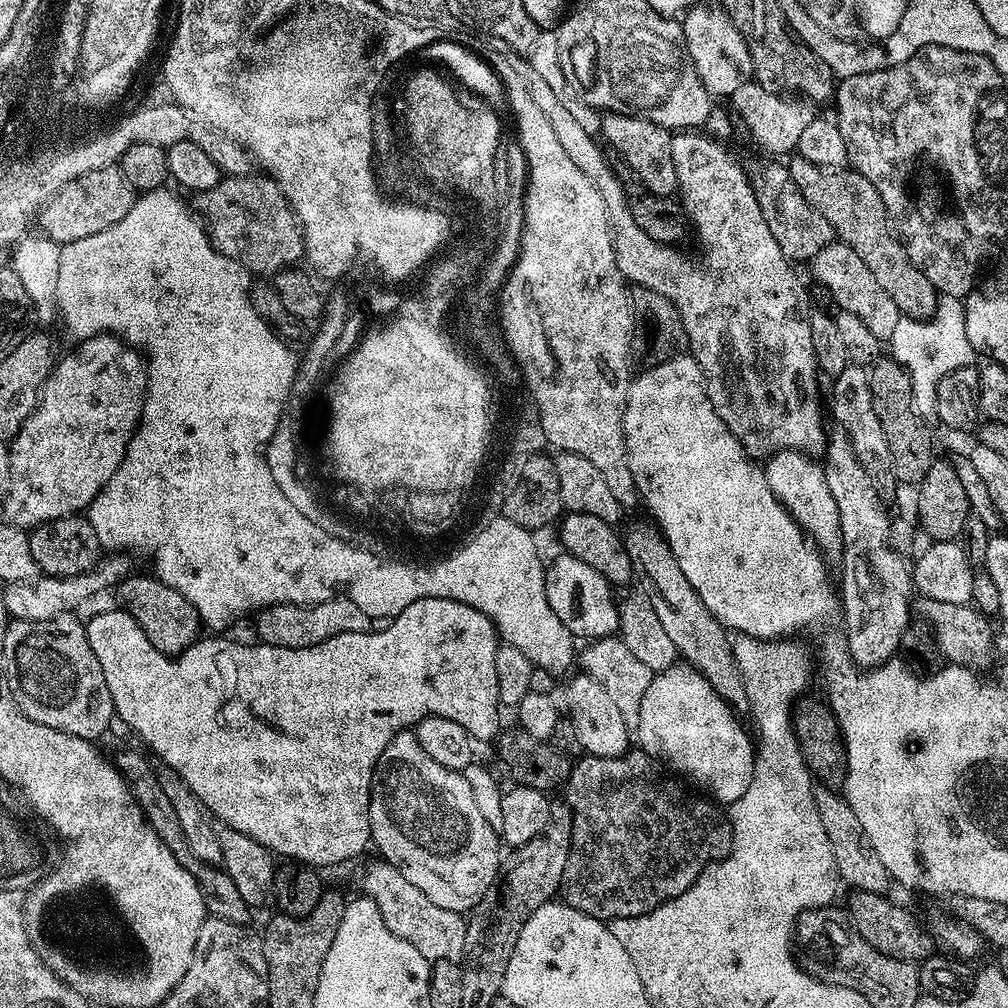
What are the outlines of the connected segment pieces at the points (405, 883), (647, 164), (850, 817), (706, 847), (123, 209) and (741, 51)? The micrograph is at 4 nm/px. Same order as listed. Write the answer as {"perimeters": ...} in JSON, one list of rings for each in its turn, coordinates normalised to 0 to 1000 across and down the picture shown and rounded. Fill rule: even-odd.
{"perimeters":[[[[374,852],[374,857],[369,857],[361,865],[360,888],[365,889],[375,899],[379,907],[379,915],[395,931],[407,935],[411,942],[421,949],[422,953],[451,952],[455,953],[462,936],[463,916],[461,910],[450,903],[438,903],[432,895],[427,895],[415,879],[411,879],[399,863],[386,857],[384,853]]],[[[605,111],[596,118],[595,131],[597,135],[603,138],[604,145],[623,162],[623,167],[627,170],[624,172],[634,179],[643,190],[651,188],[653,190],[670,191],[674,188],[675,182],[673,181],[673,173],[671,172],[671,162],[667,156],[668,132],[664,128],[653,125],[636,115],[623,115],[619,111]]],[[[813,780],[806,787],[812,812],[815,812],[815,819],[819,819],[819,827],[823,831],[823,843],[827,843],[827,855],[829,856],[829,867],[834,874],[842,878],[842,882],[851,885],[872,885],[880,886],[883,878],[883,870],[879,859],[865,846],[865,841],[857,832],[857,824],[851,815],[847,804],[837,795],[832,785],[821,780]]],[[[624,744],[618,746],[616,750],[585,750],[579,748],[576,751],[575,755],[572,753],[568,757],[567,766],[562,775],[562,783],[563,782],[562,797],[567,803],[567,842],[562,851],[560,874],[556,876],[559,896],[565,898],[577,907],[585,907],[600,915],[606,915],[613,911],[639,909],[642,905],[647,905],[653,899],[657,899],[662,893],[673,891],[673,887],[680,885],[696,868],[703,857],[708,857],[711,853],[716,853],[722,848],[722,844],[726,841],[726,815],[722,813],[719,803],[711,800],[705,793],[699,792],[697,789],[694,789],[695,791],[686,790],[685,787],[678,786],[669,775],[662,774],[647,759],[650,758],[648,751],[634,744]]],[[[118,166],[80,170],[61,185],[39,208],[39,229],[61,244],[77,240],[77,236],[89,236],[89,232],[97,232],[113,224],[113,220],[125,216],[131,206],[132,197],[133,188]]],[[[690,2],[678,13],[677,23],[681,50],[688,62],[688,69],[692,69],[692,77],[696,77],[696,85],[710,97],[724,97],[732,85],[743,82],[747,78],[744,50],[738,36],[728,26],[717,7]]]]}

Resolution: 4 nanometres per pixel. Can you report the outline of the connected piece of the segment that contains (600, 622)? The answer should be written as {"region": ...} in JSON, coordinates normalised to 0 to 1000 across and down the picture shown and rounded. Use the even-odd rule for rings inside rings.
{"region":[[[556,550],[551,556],[552,553],[543,561],[540,569],[546,605],[550,605],[550,609],[558,613],[568,632],[594,633],[608,630],[615,622],[615,604],[613,595],[607,592],[608,580],[597,569],[593,569],[589,562],[581,562],[581,558],[573,558],[573,554]]]}

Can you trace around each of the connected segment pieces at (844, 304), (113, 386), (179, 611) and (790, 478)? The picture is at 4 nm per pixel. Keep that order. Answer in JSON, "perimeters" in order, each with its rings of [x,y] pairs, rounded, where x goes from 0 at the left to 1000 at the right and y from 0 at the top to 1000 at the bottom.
{"perimeters":[[[[826,240],[821,242],[804,260],[804,266],[810,273],[810,278],[829,297],[829,306],[847,312],[850,315],[855,315],[859,319],[859,324],[867,330],[867,335],[875,339],[881,339],[887,326],[890,324],[894,310],[891,304],[887,304],[887,296],[871,284],[871,279],[867,277],[867,272],[859,265],[859,260],[843,248],[843,244]]],[[[110,331],[90,333],[88,337],[78,338],[74,343],[76,345],[72,349],[67,349],[64,353],[63,350],[52,362],[52,369],[40,387],[36,406],[28,412],[26,419],[18,427],[18,431],[13,433],[10,438],[12,445],[8,448],[8,489],[4,492],[2,512],[8,519],[25,526],[34,525],[54,514],[82,509],[86,505],[88,498],[101,486],[101,482],[105,482],[105,478],[109,478],[109,474],[113,474],[113,466],[117,466],[117,462],[125,450],[127,440],[131,437],[132,431],[135,430],[135,422],[138,421],[139,412],[143,406],[143,391],[147,387],[147,363],[144,354],[136,346],[132,345],[130,341],[124,341],[118,333]]],[[[127,570],[117,580],[119,595],[123,598],[120,599],[122,606],[128,607],[135,614],[145,633],[149,633],[149,637],[158,647],[174,653],[184,647],[189,639],[194,638],[199,630],[200,616],[196,605],[181,589],[177,589],[177,585],[165,581],[160,575],[156,575],[154,570],[135,570]]],[[[777,444],[774,448],[767,448],[761,453],[757,461],[758,472],[762,476],[762,481],[767,492],[772,494],[772,498],[782,509],[792,518],[792,522],[805,535],[806,539],[813,545],[818,553],[832,553],[837,539],[835,538],[835,526],[833,525],[833,515],[831,514],[831,502],[827,499],[827,492],[823,490],[823,484],[819,482],[817,468],[813,459],[810,460],[805,451],[800,448],[793,448],[791,444]]]]}

